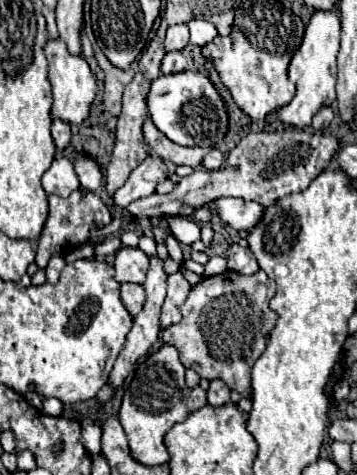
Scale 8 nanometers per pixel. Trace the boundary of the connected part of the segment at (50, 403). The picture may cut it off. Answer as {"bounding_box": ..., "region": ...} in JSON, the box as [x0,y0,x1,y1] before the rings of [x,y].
{"bounding_box":[44,397,64,417],"region":[[[54,397],[44,399],[44,413],[46,413],[46,415],[58,417],[58,415],[62,413],[62,409],[64,409],[64,405],[62,405],[58,399],[54,399]]]}

